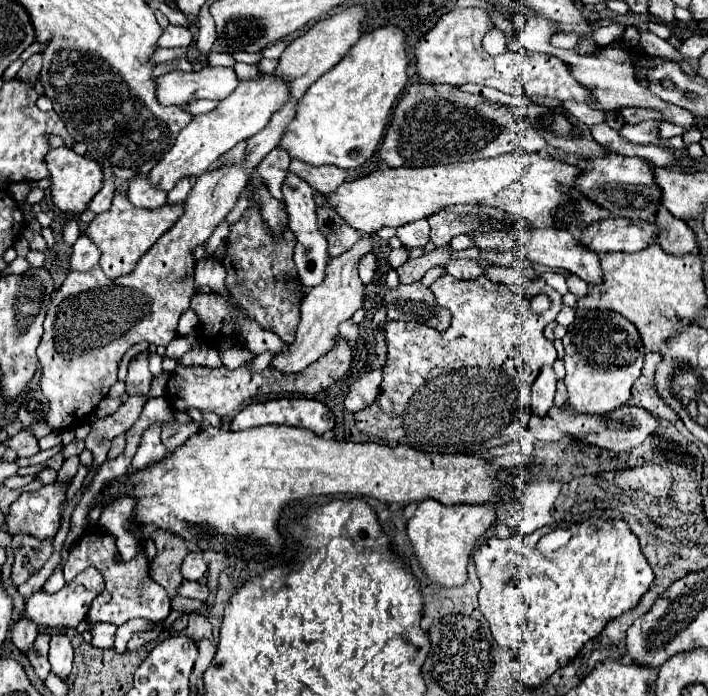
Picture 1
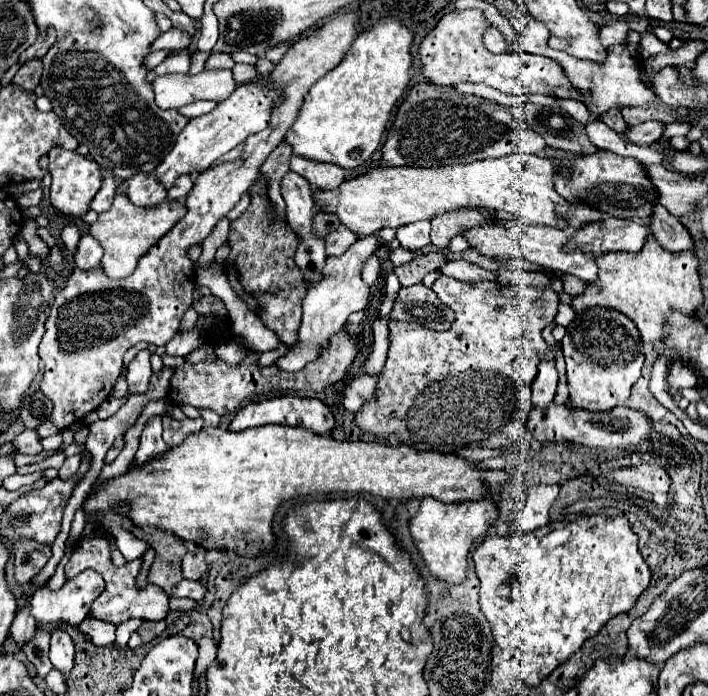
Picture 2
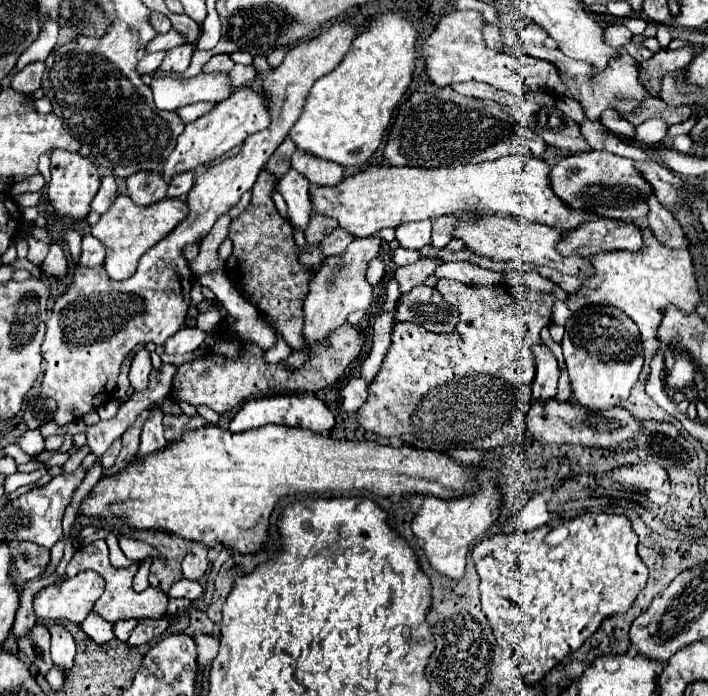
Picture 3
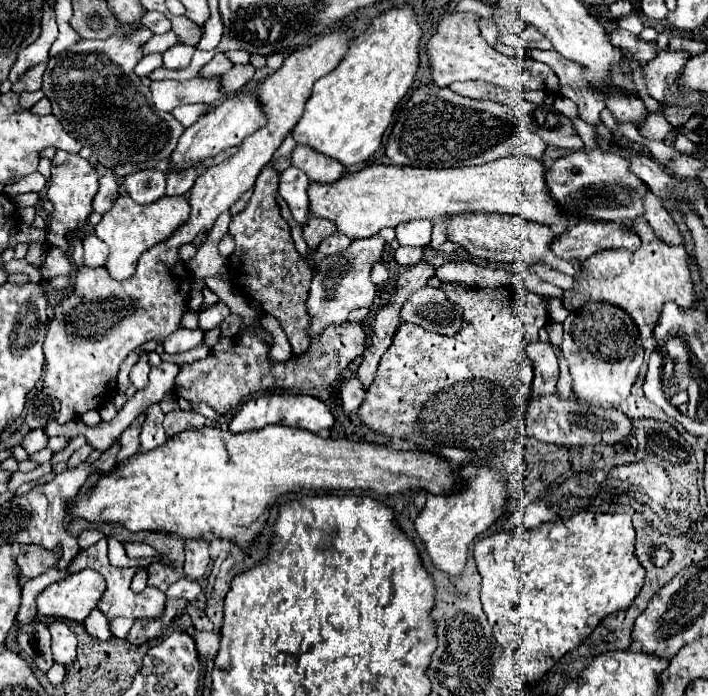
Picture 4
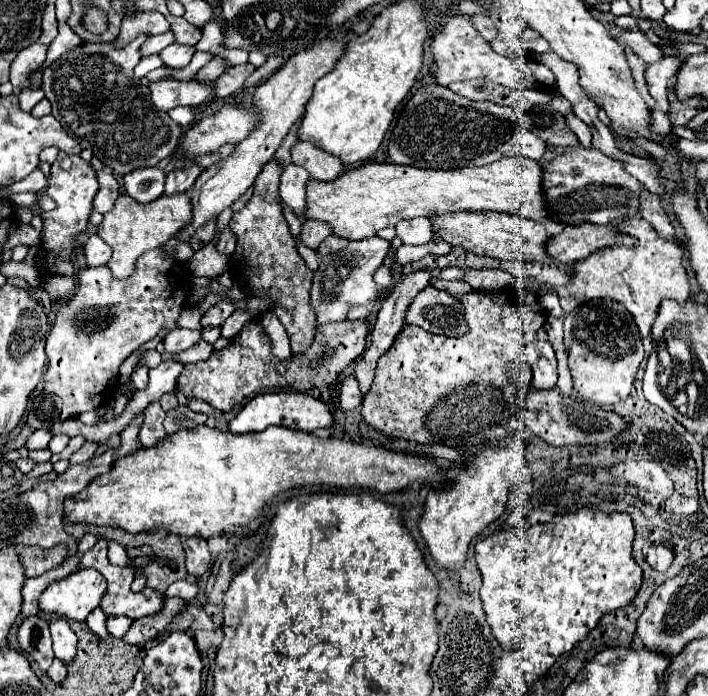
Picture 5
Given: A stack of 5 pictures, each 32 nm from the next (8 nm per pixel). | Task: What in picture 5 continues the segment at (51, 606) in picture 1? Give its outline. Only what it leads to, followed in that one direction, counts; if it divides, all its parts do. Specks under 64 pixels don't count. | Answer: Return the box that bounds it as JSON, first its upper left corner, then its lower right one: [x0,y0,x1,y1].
[38,570,106,620]

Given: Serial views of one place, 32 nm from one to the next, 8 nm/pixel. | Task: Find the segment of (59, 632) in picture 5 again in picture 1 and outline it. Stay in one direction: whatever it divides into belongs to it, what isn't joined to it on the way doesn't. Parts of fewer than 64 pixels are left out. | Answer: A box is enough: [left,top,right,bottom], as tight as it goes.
[48,636,74,680]

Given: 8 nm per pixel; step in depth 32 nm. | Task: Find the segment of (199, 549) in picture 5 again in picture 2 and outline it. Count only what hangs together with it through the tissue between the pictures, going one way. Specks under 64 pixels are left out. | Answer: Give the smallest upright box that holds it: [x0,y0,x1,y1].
[182,548,208,580]

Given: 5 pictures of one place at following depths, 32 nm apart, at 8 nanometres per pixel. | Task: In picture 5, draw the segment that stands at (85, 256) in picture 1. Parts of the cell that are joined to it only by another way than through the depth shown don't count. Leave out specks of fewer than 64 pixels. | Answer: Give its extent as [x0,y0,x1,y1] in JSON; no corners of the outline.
[84,236,110,266]

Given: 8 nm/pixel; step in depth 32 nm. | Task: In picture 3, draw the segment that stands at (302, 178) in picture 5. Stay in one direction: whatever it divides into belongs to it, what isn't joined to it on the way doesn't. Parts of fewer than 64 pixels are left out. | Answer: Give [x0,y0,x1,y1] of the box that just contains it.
[278,168,312,232]

